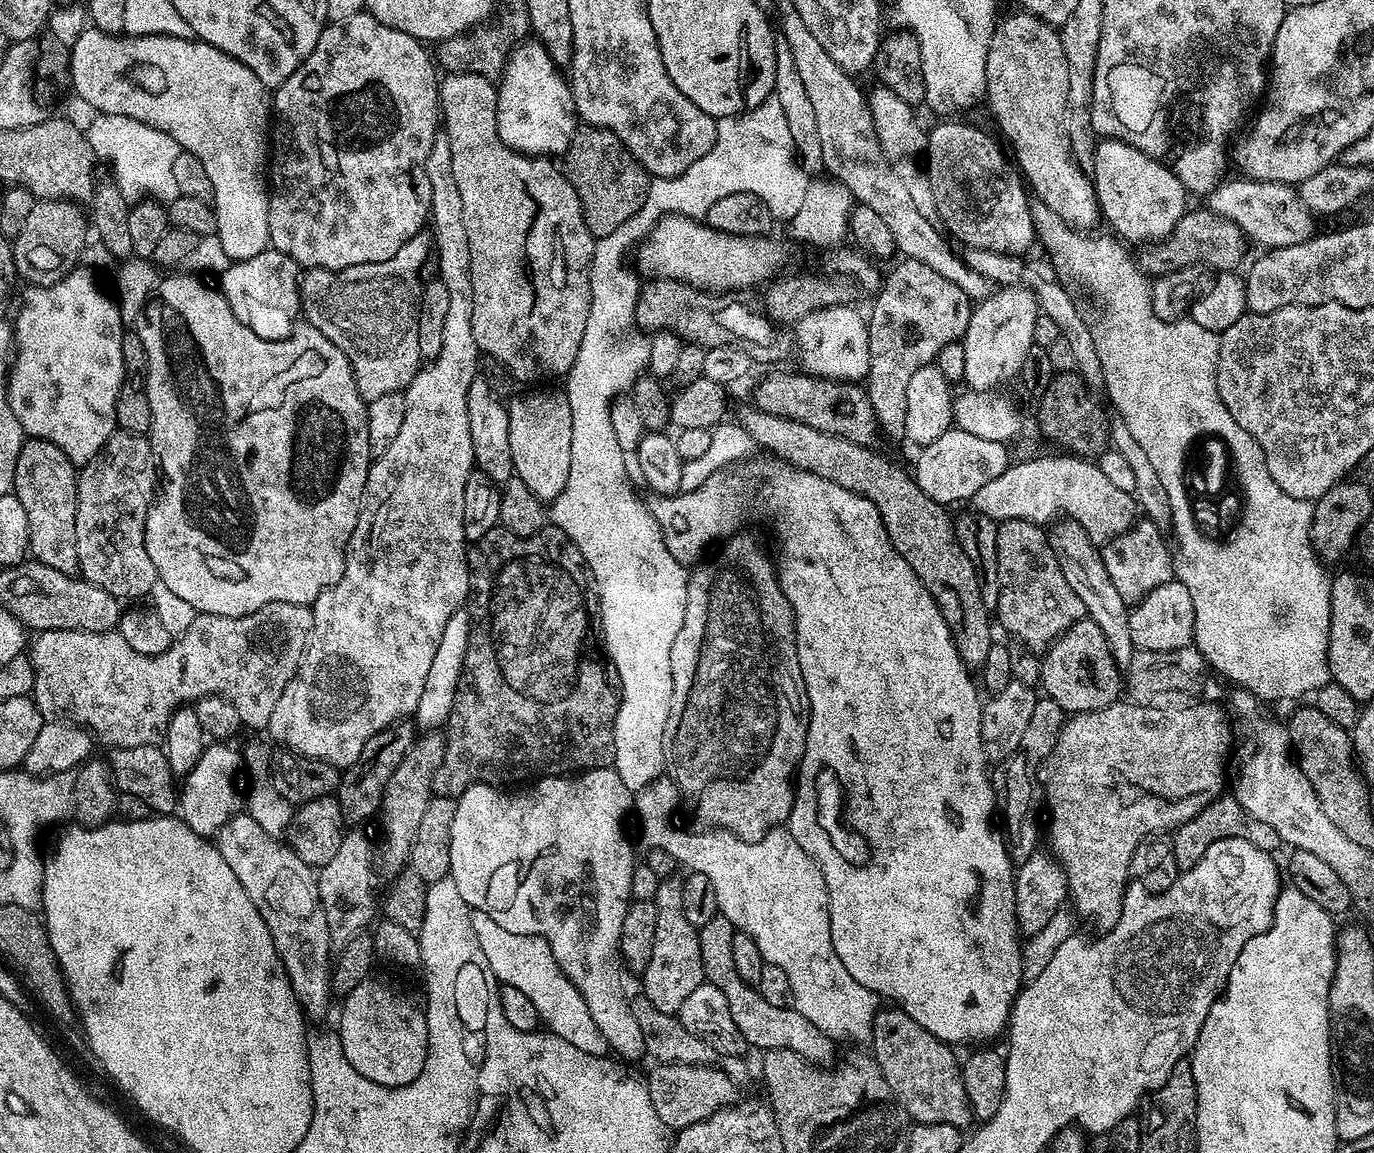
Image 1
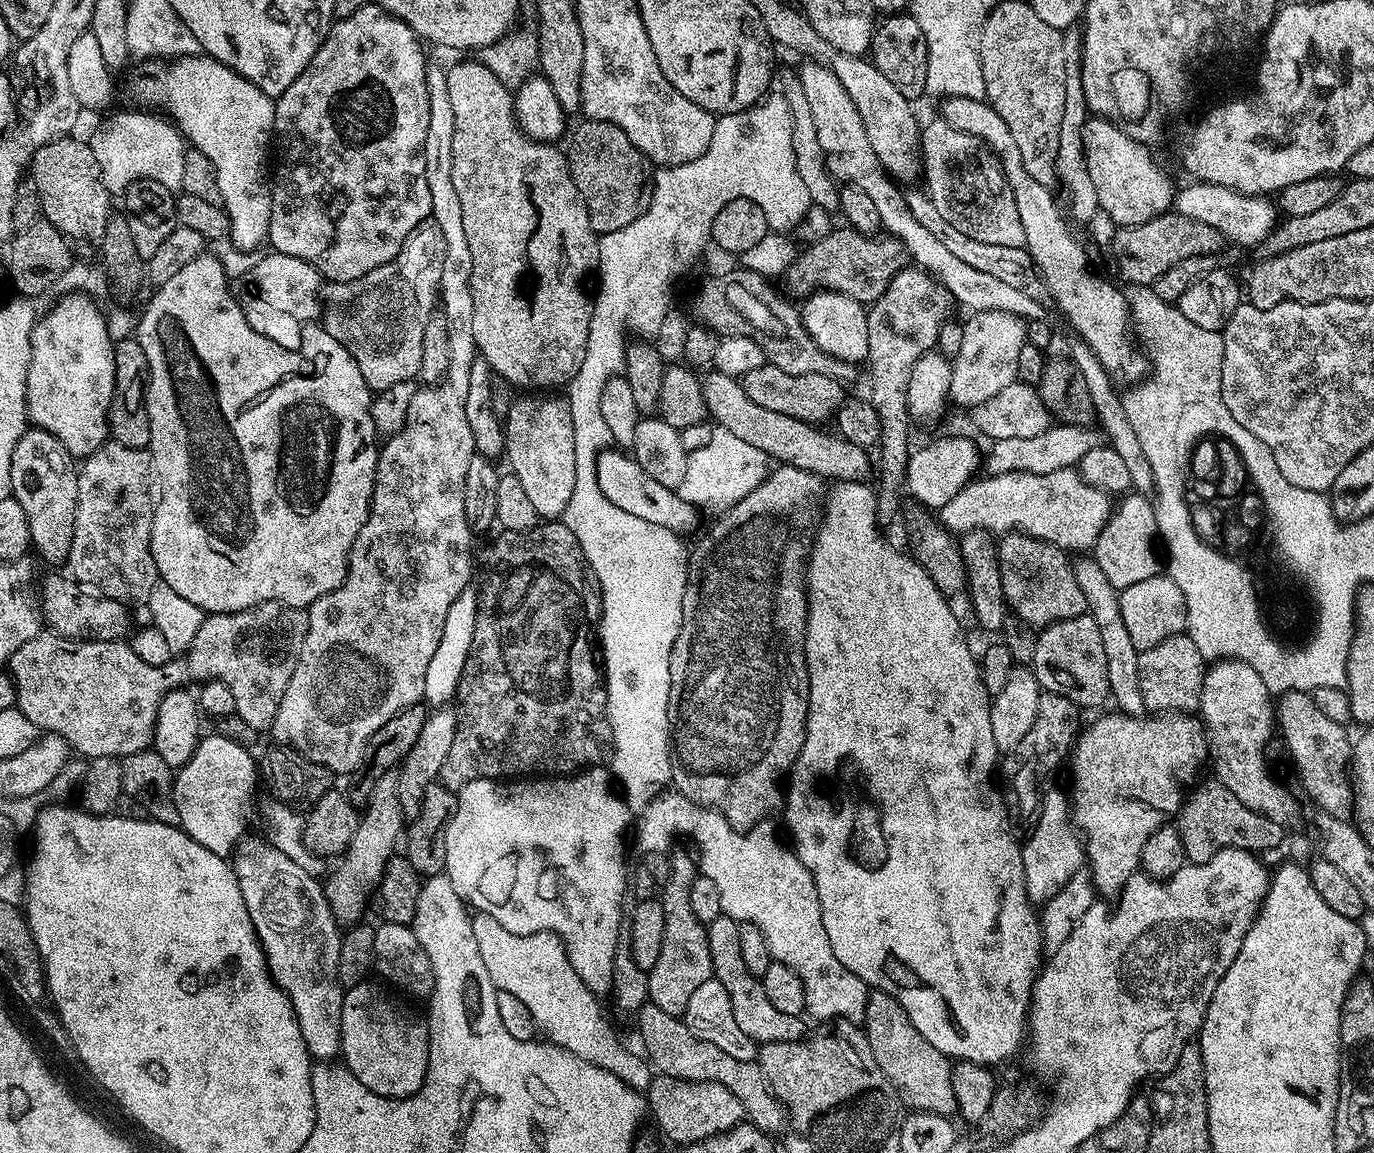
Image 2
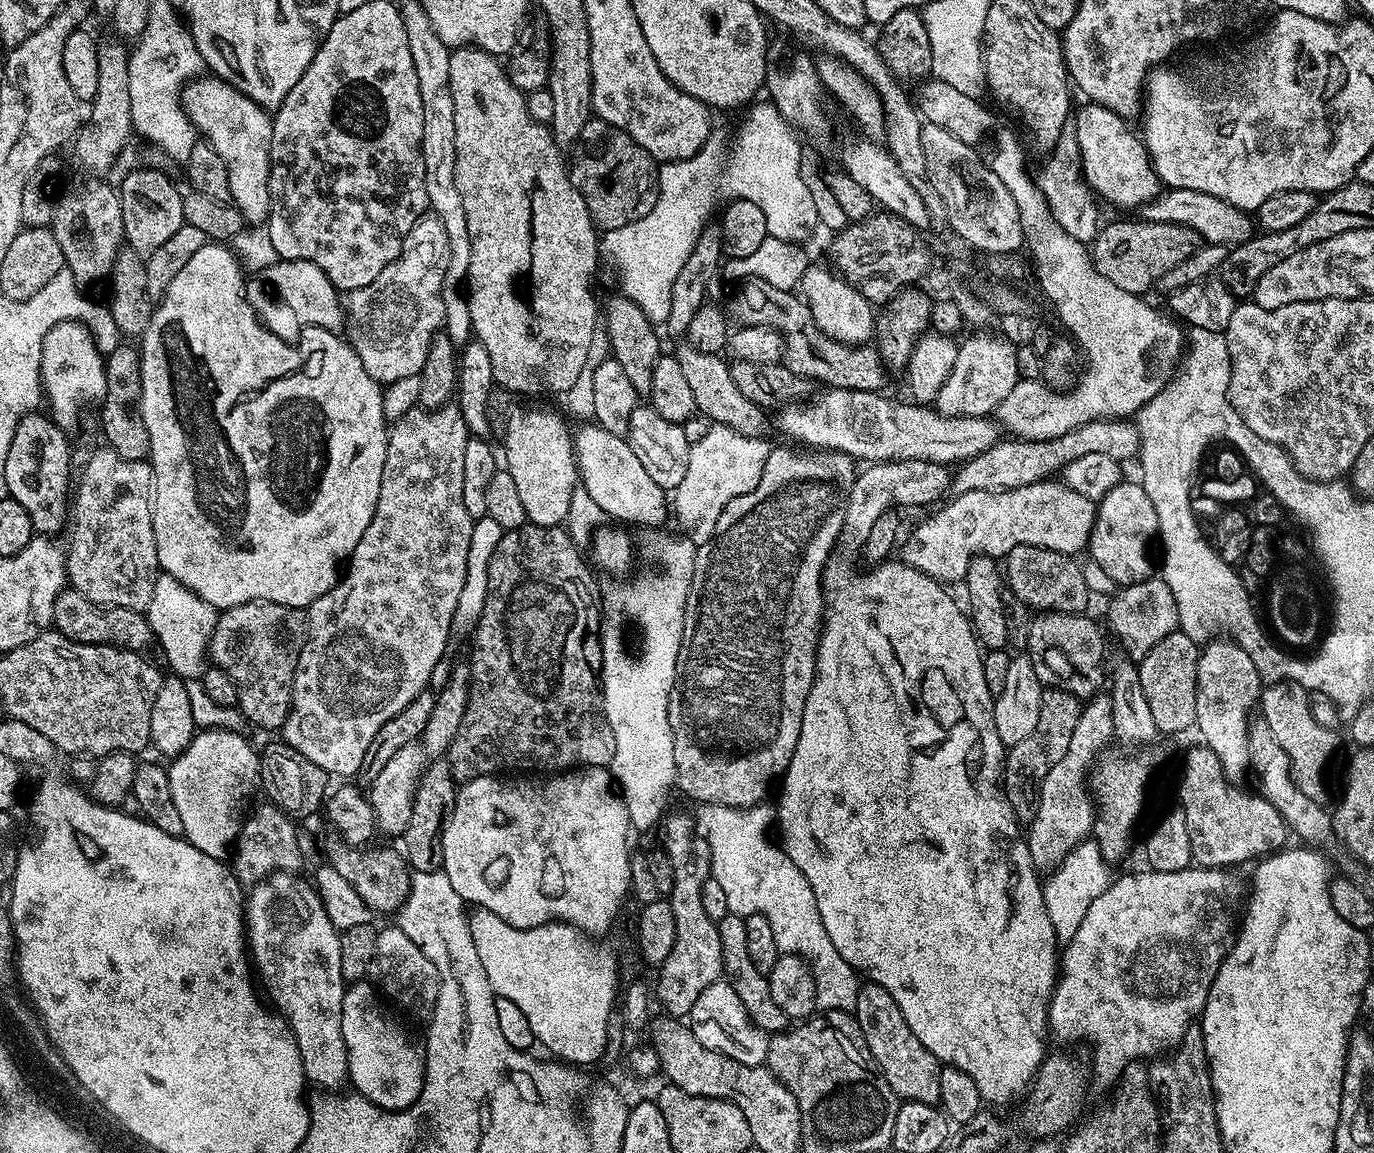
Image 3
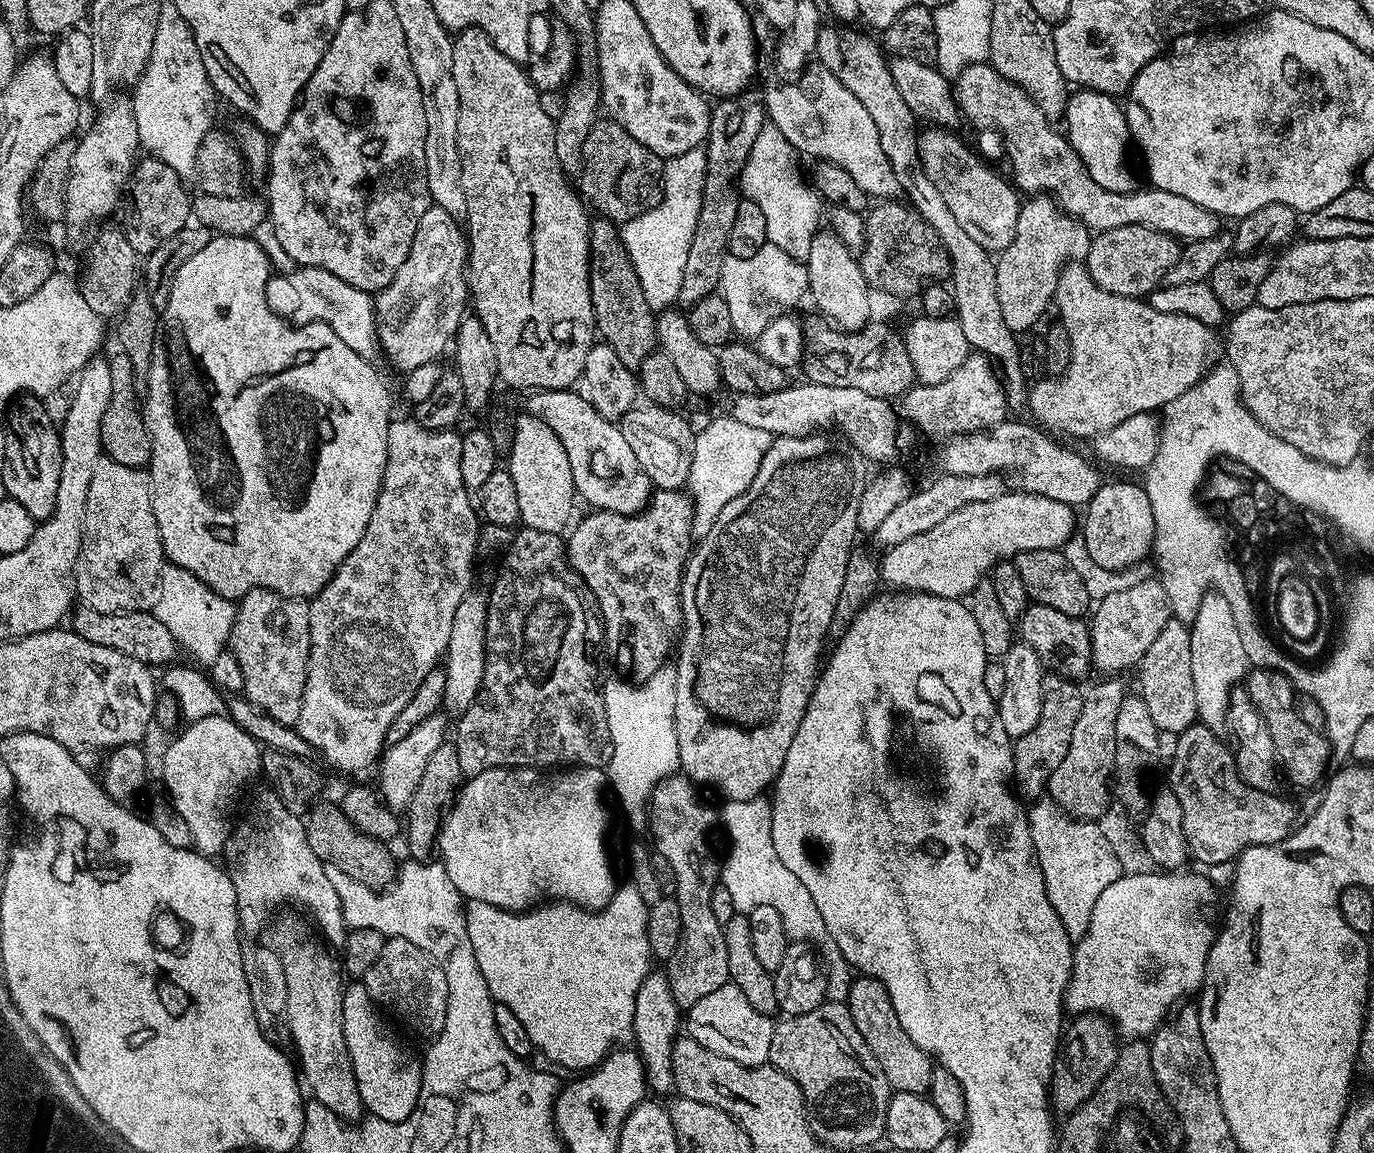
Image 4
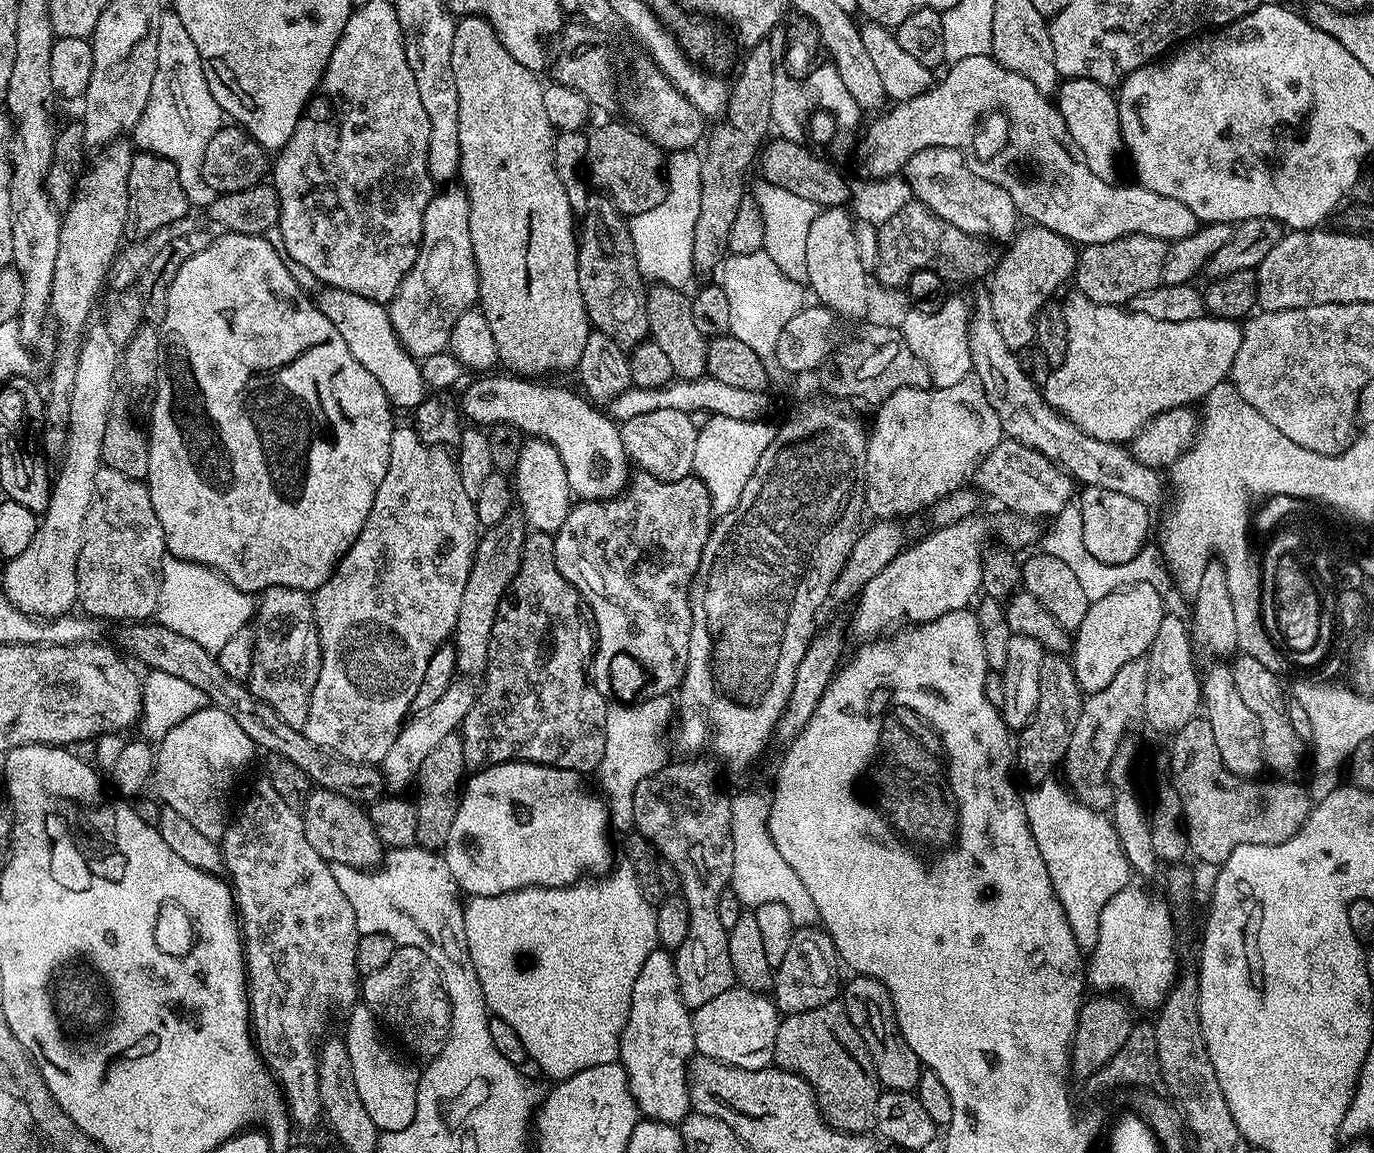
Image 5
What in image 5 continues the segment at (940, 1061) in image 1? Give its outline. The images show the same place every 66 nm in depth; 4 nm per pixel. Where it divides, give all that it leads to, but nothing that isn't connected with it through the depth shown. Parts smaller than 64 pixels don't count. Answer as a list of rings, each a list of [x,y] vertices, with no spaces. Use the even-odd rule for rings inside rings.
[[[861,976],[851,977],[853,980],[842,988],[842,1003],[850,1022],[854,1022],[854,1030],[862,1034],[862,1042],[868,1047],[870,1058],[874,1062],[874,1070],[878,1074],[881,1085],[893,1092],[912,1092],[918,1086],[922,1065],[918,1054],[910,1050],[910,1042],[902,1034],[896,1021],[896,1011],[890,998],[890,990],[878,982],[878,978]]]

